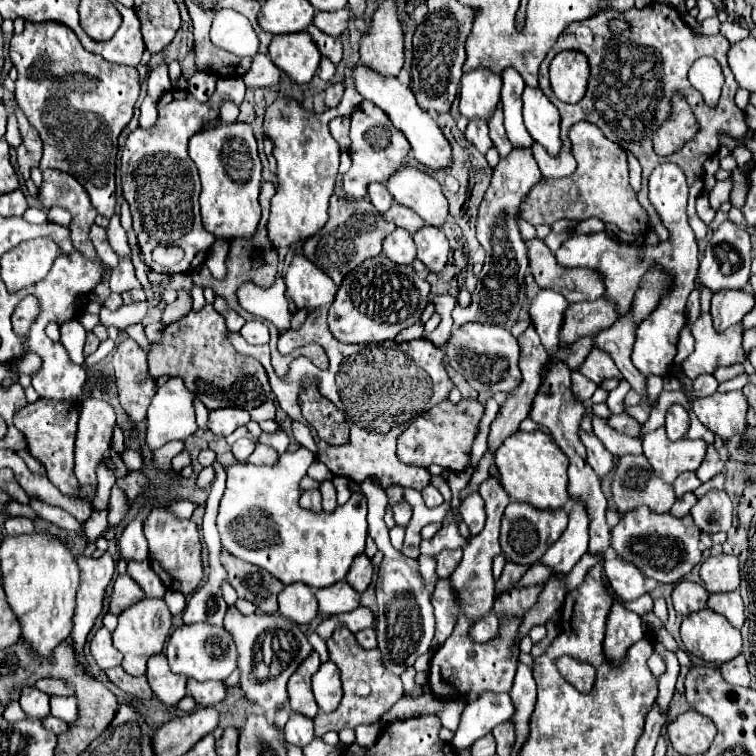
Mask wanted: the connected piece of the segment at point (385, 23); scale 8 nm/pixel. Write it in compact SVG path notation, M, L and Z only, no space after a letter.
M393 2L381 4L371 16L369 30L359 42L361 62L379 74L397 76L405 54L403 54L403 26L397 18L397 6Z

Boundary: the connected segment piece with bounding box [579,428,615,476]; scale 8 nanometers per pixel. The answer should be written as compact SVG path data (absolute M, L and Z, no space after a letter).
M579 428L579 438L587 448L587 462L593 466L597 476L605 476L613 470L615 458L605 450L605 446L601 444L601 440L593 434L593 432L585 432L583 428Z

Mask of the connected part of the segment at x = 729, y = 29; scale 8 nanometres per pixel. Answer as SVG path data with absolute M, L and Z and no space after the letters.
M721 24L721 34L729 40L729 42L739 42L739 40L743 40L743 38L747 38L749 36L749 30L745 30L745 28L741 28L741 26L737 26L737 24Z

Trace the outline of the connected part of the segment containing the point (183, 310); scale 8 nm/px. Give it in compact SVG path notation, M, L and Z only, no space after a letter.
M177 290L177 300L163 310L163 324L169 326L189 314L189 304L191 304L191 294L187 290Z

